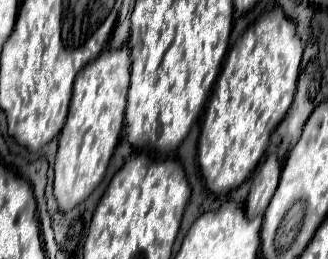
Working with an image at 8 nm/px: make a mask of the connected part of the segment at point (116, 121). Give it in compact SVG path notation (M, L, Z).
M127 47L115 51L105 49L75 77L69 117L59 135L59 149L55 159L53 193L61 213L83 203L105 175L105 169L109 165L109 159L115 151L115 145L123 129L125 99L129 89L129 69L131 69L131 57Z

